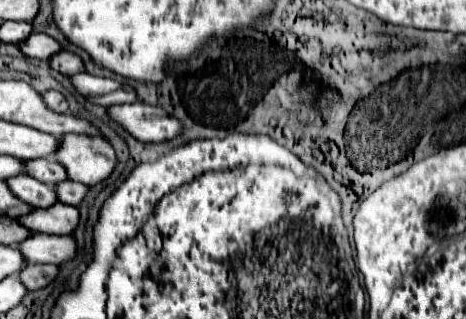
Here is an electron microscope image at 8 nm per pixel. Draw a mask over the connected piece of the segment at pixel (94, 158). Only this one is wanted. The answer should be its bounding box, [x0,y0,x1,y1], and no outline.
[53,134,115,186]

